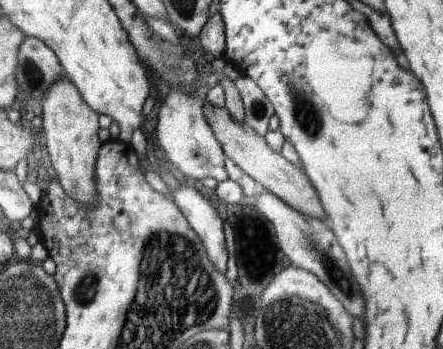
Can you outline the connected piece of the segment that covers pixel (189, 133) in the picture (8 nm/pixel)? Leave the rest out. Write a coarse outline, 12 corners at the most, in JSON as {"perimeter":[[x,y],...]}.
{"perimeter":[[170,91],[157,138],[190,180],[229,177],[204,113],[206,91]]}

